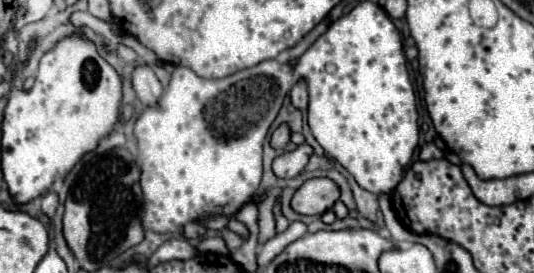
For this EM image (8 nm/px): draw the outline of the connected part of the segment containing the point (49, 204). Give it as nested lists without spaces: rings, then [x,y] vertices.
[[[51,190],[51,192],[47,192],[47,196],[41,198],[41,212],[43,212],[47,218],[53,218],[55,210],[57,210],[57,196],[55,196],[55,192]]]

